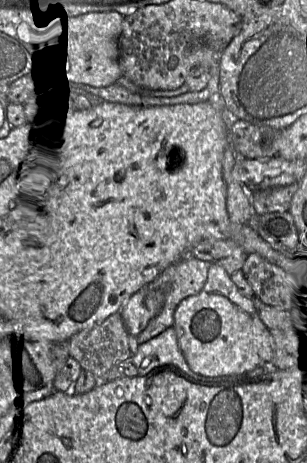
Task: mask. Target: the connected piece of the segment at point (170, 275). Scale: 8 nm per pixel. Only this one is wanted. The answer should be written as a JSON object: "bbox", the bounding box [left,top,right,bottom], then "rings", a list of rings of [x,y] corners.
{"bbox":[136,255,211,344],"rings":[[[186,255],[167,267],[144,287],[165,290],[167,296],[161,311],[136,336],[139,344],[147,342],[174,325],[174,314],[178,304],[183,299],[201,292],[211,264],[208,261]]]}

